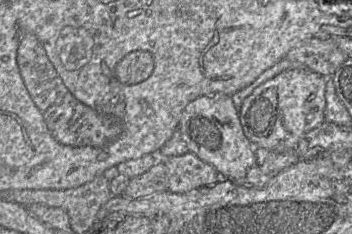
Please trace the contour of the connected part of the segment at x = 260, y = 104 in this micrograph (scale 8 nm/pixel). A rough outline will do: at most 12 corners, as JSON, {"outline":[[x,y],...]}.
{"outline":[[283,71],[244,99],[255,147],[295,150],[325,121],[326,79]]}

